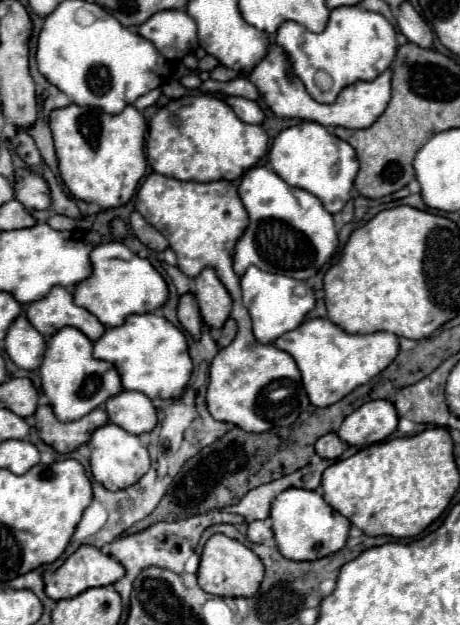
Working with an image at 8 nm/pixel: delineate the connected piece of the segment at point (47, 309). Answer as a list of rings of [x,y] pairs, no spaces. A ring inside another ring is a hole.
[[[62,286],[52,288],[52,292],[46,298],[32,302],[26,308],[26,318],[46,338],[58,332],[58,328],[74,326],[94,342],[106,330],[94,314],[90,314],[86,308],[76,306],[72,294]]]

